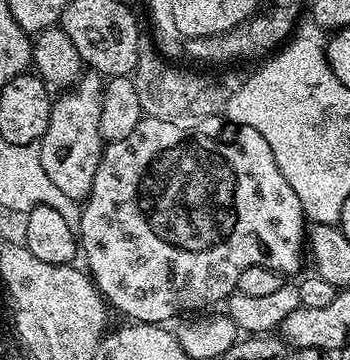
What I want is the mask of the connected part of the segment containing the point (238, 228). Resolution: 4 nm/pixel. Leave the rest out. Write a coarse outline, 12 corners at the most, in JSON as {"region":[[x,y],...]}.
{"region":[[144,117],[103,147],[81,258],[167,324],[305,266],[257,128]]}

